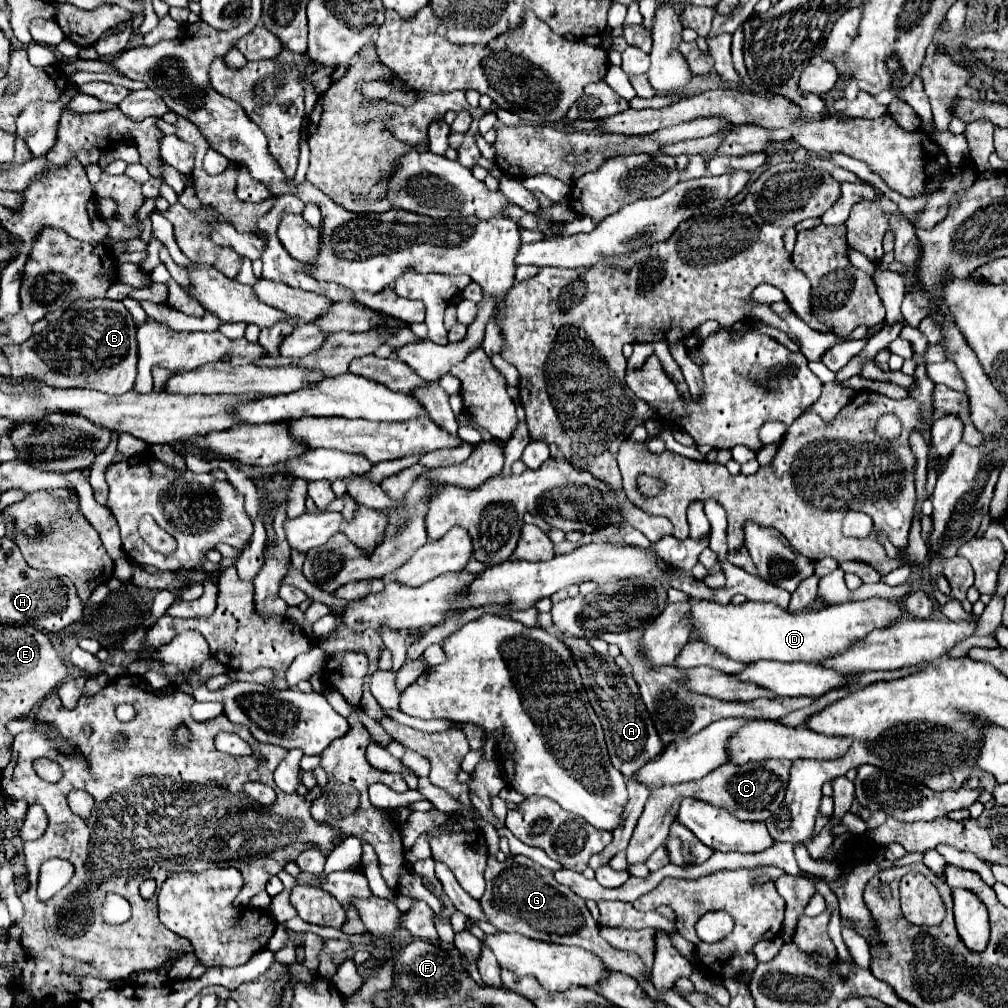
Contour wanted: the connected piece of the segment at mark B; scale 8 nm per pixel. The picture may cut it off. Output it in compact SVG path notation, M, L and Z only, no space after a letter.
M99 298L99 300L87 300L83 302L81 306L73 308L73 310L67 310L63 312L55 322L49 322L49 326L39 332L37 336L31 336L29 340L25 340L23 344L9 344L3 348L9 364L11 364L11 378L15 380L21 380L21 378L31 378L31 380L41 380L53 388L91 388L91 390L99 390L99 392L107 392L109 396L117 396L117 394L125 394L133 388L135 384L135 378L137 378L137 340L135 340L135 322L131 318L131 314L127 312L127 308L121 304L121 302L115 302L115 300L107 300L107 298Z

